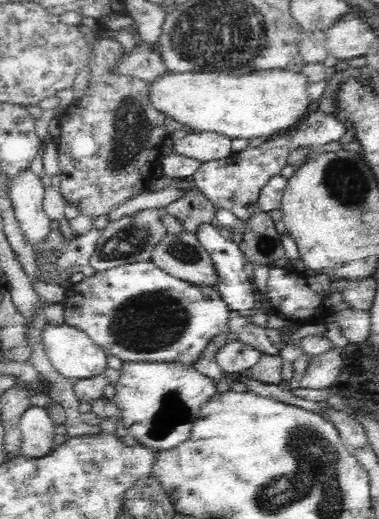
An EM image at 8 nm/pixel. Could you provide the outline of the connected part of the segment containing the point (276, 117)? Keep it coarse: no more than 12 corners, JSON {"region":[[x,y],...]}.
{"region":[[169,72],[150,102],[186,130],[290,133],[317,107],[301,72]]}

